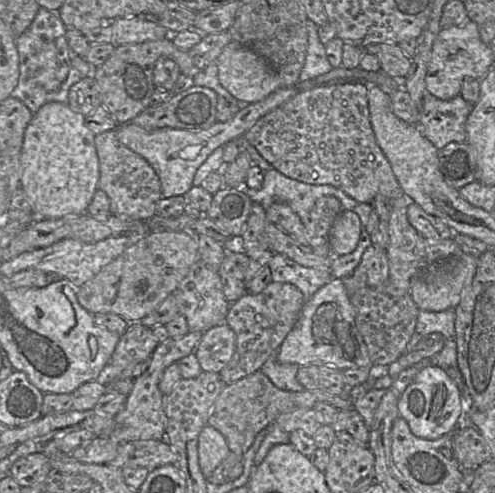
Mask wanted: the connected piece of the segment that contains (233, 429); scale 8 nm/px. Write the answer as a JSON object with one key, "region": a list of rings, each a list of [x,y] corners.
{"region":[[[260,370],[227,385],[219,394],[210,412],[208,424],[217,429],[227,440],[230,450],[244,455],[253,444],[258,433],[277,417],[298,409],[312,409],[317,403],[327,403],[337,409],[354,409],[354,401],[345,395],[333,395],[318,390],[300,392],[286,391],[276,387]]]}

